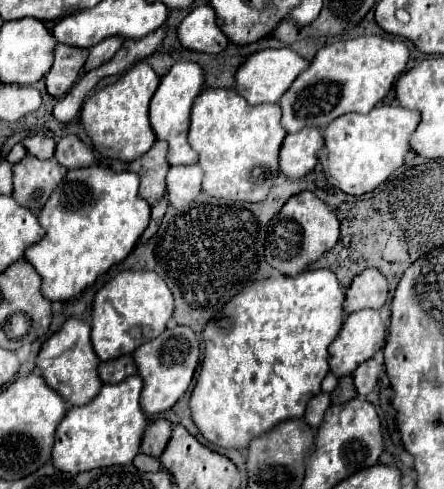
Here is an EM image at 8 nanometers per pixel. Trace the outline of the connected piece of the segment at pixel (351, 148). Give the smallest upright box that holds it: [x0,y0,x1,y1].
[317,105,419,195]

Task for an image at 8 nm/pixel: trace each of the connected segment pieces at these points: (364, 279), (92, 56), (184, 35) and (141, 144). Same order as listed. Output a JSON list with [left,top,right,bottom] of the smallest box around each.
[[345,267,389,313],[83,39,123,71],[177,5,229,53],[81,63,157,163]]

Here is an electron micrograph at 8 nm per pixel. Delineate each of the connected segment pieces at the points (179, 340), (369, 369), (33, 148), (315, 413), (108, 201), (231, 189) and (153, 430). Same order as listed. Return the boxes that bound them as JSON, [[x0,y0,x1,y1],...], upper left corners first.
[[133,327,201,415],[353,359,383,397],[21,133,55,159],[303,393,331,431],[25,165,151,301],[189,89,285,201],[141,419,173,457]]

